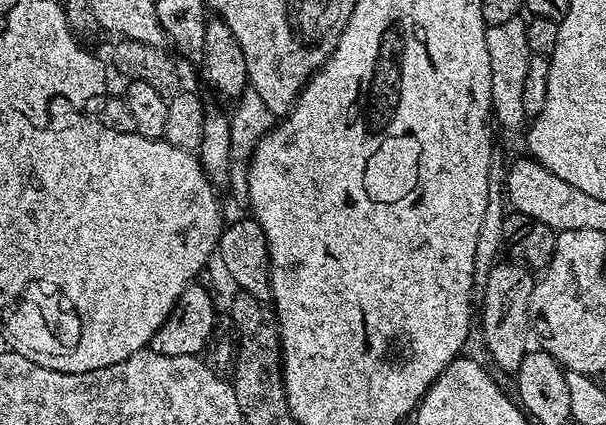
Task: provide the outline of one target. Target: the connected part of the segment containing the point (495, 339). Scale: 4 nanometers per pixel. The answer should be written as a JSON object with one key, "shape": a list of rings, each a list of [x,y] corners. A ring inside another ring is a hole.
{"shape":[[[512,260],[497,262],[488,274],[483,298],[480,301],[482,312],[482,336],[484,344],[494,360],[502,370],[517,373],[519,364],[528,353],[530,344],[529,318],[527,316],[528,300],[535,284],[533,273],[521,263]]]}

